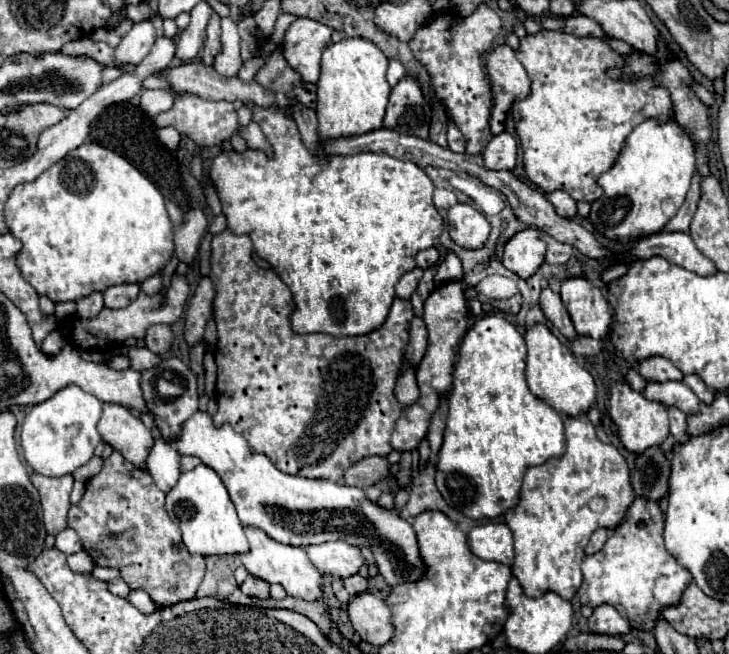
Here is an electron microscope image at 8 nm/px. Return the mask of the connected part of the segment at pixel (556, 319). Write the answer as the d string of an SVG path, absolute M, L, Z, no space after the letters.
M544 289L542 295L540 295L540 307L546 315L546 319L568 339L572 341L572 337L578 337L572 321L570 321L570 315L566 311L566 307L562 305L560 301L560 295L556 295L554 291L550 289Z

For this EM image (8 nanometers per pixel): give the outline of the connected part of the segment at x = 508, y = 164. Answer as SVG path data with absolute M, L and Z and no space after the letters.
M502 131L500 135L494 135L490 139L490 143L484 147L482 151L482 157L484 157L484 167L488 169L506 169L506 171L512 171L516 167L516 151L518 151L518 145L516 145L516 139Z

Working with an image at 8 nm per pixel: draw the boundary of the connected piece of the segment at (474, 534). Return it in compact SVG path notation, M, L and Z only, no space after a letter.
M488 522L472 527L468 533L468 547L476 557L486 561L504 565L512 565L514 561L512 533L502 523Z

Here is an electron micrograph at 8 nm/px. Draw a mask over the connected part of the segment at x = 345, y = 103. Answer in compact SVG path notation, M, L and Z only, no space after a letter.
M348 37L326 47L318 79L318 129L320 137L350 137L382 127L392 87L386 81L388 57L368 39Z

